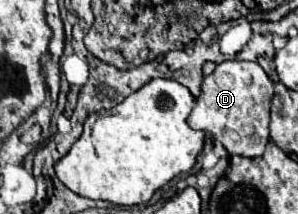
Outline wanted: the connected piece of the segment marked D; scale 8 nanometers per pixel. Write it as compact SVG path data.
M226 60L222 64L216 66L216 70L204 78L202 88L200 88L200 96L196 98L196 106L192 110L192 114L188 116L188 124L194 130L202 130L206 132L214 142L220 142L222 148L232 156L244 156L244 158L256 158L264 152L268 140L270 140L270 132L268 132L268 124L270 124L270 102L274 96L274 84L268 78L268 74L254 62L242 62L242 60Z

